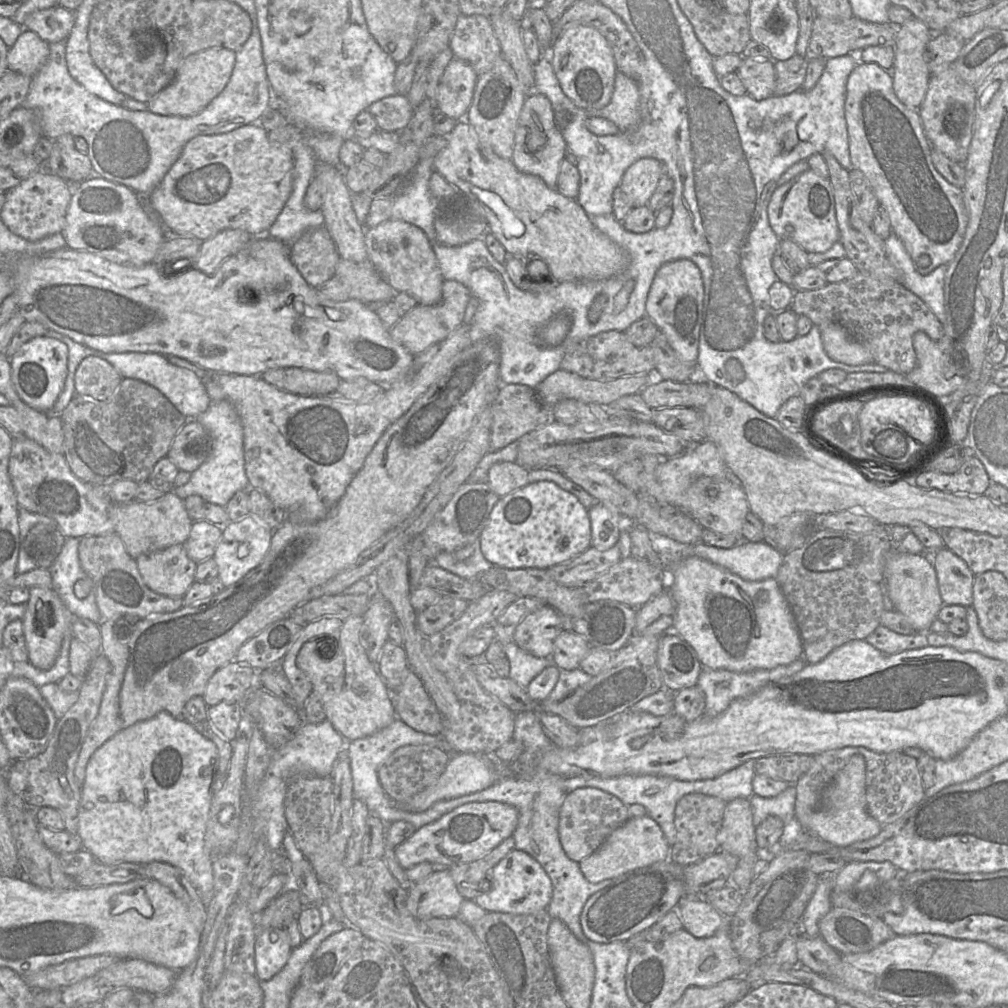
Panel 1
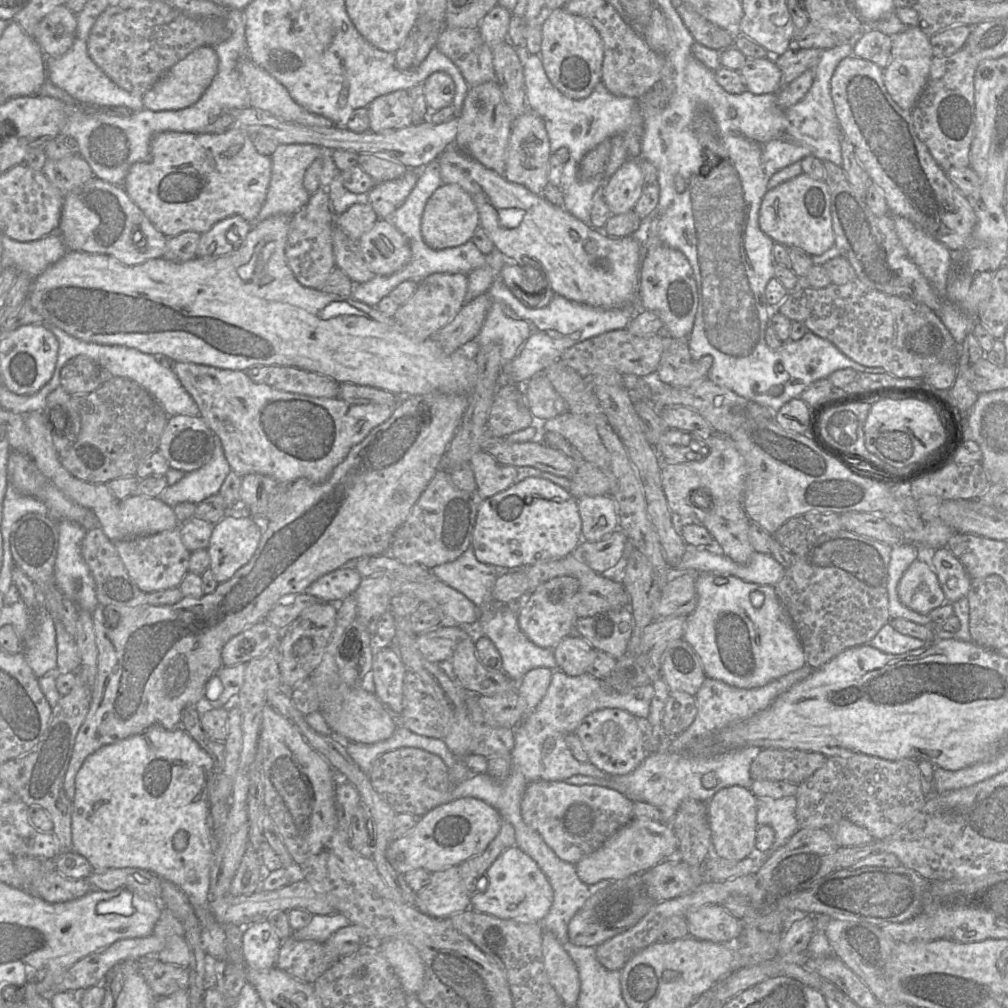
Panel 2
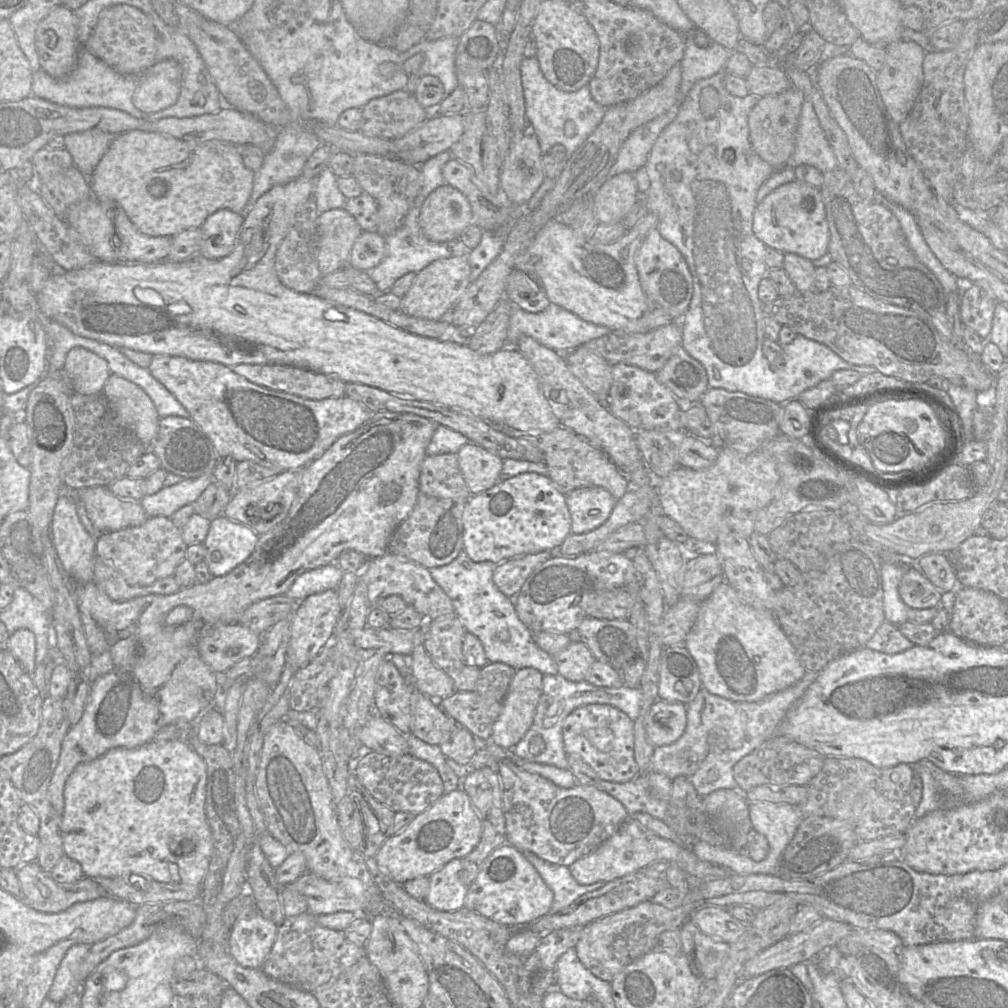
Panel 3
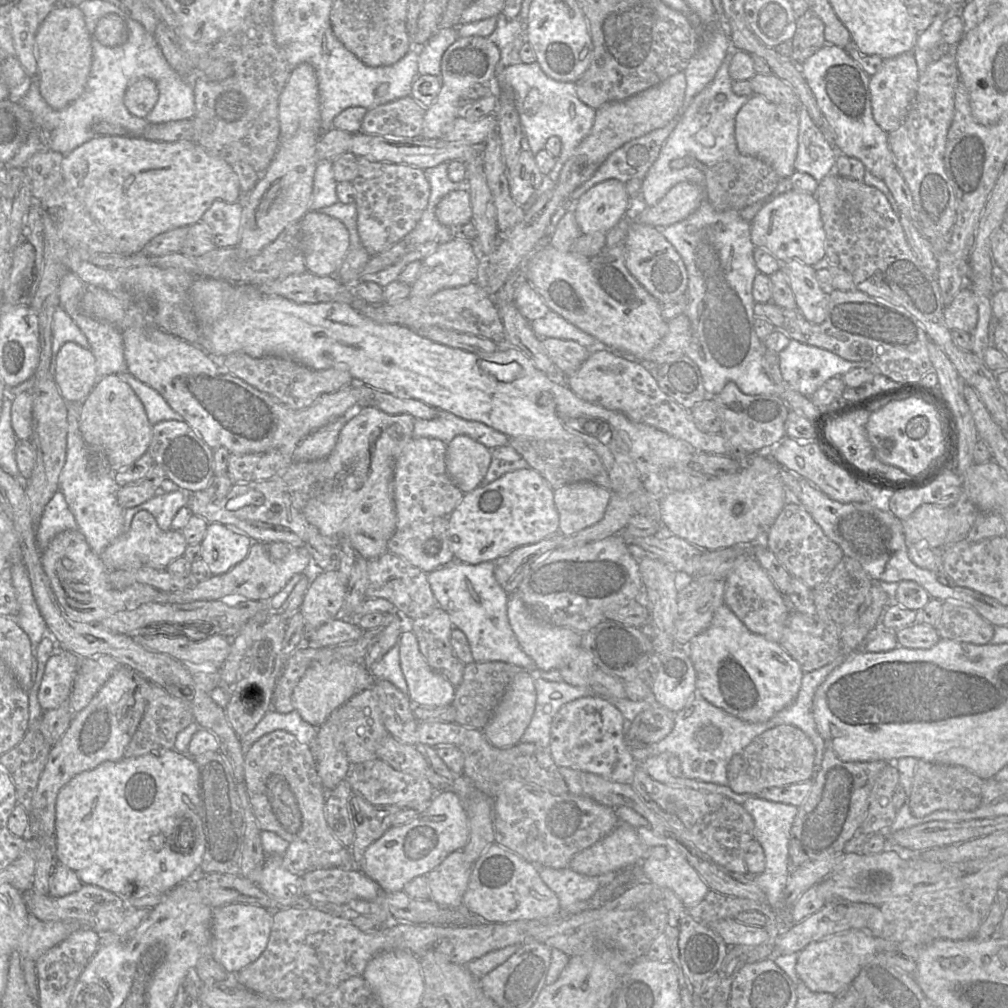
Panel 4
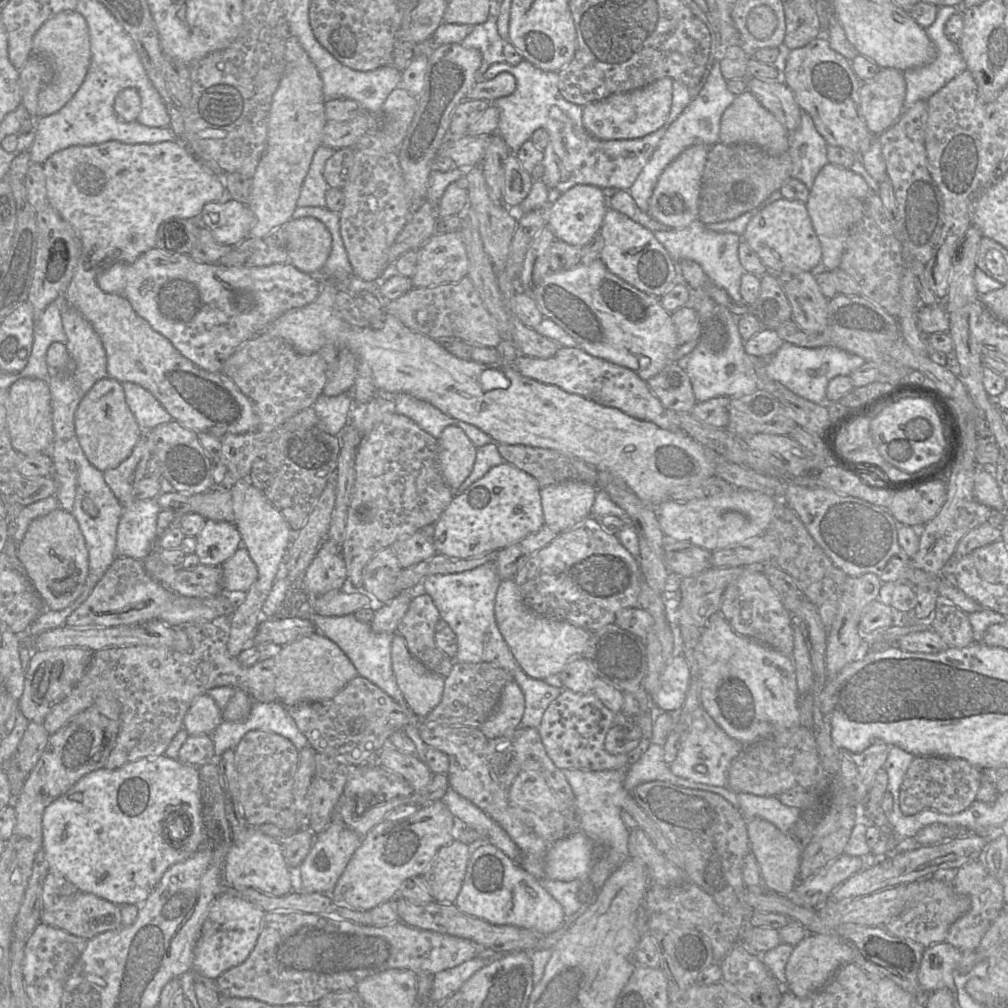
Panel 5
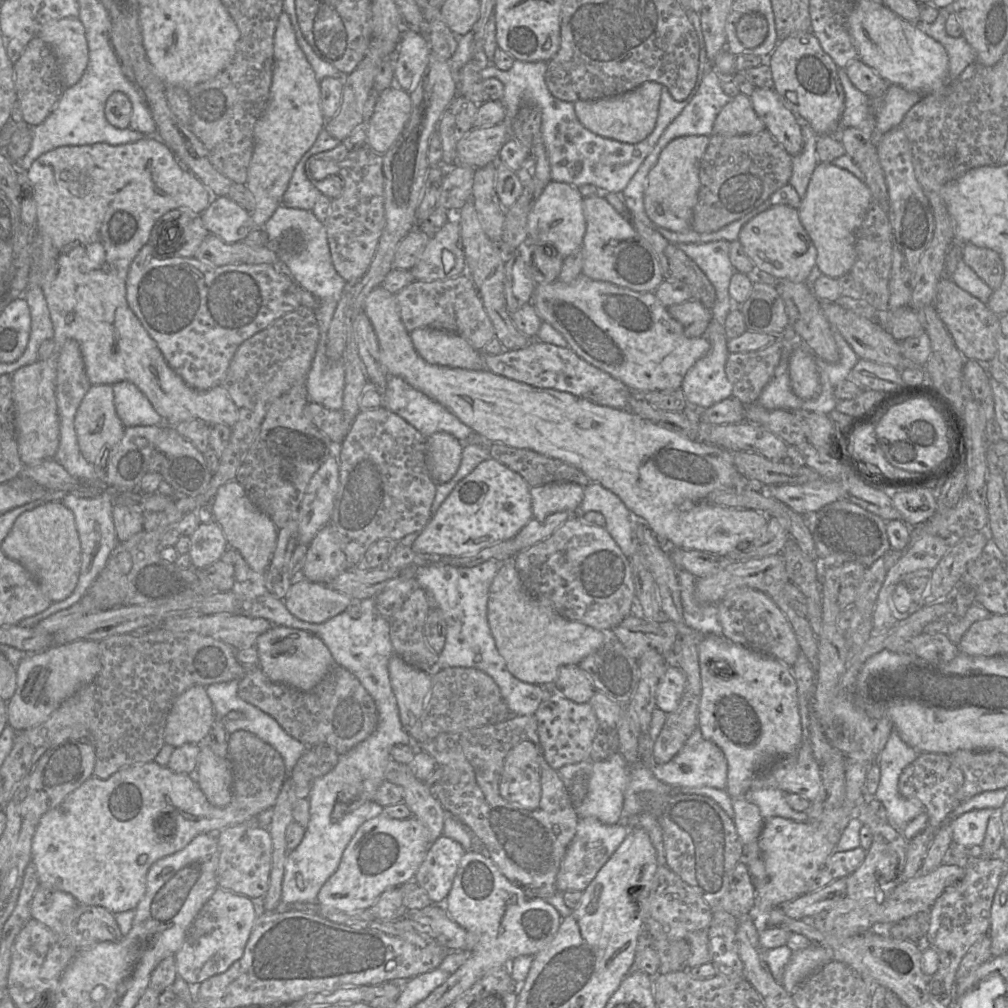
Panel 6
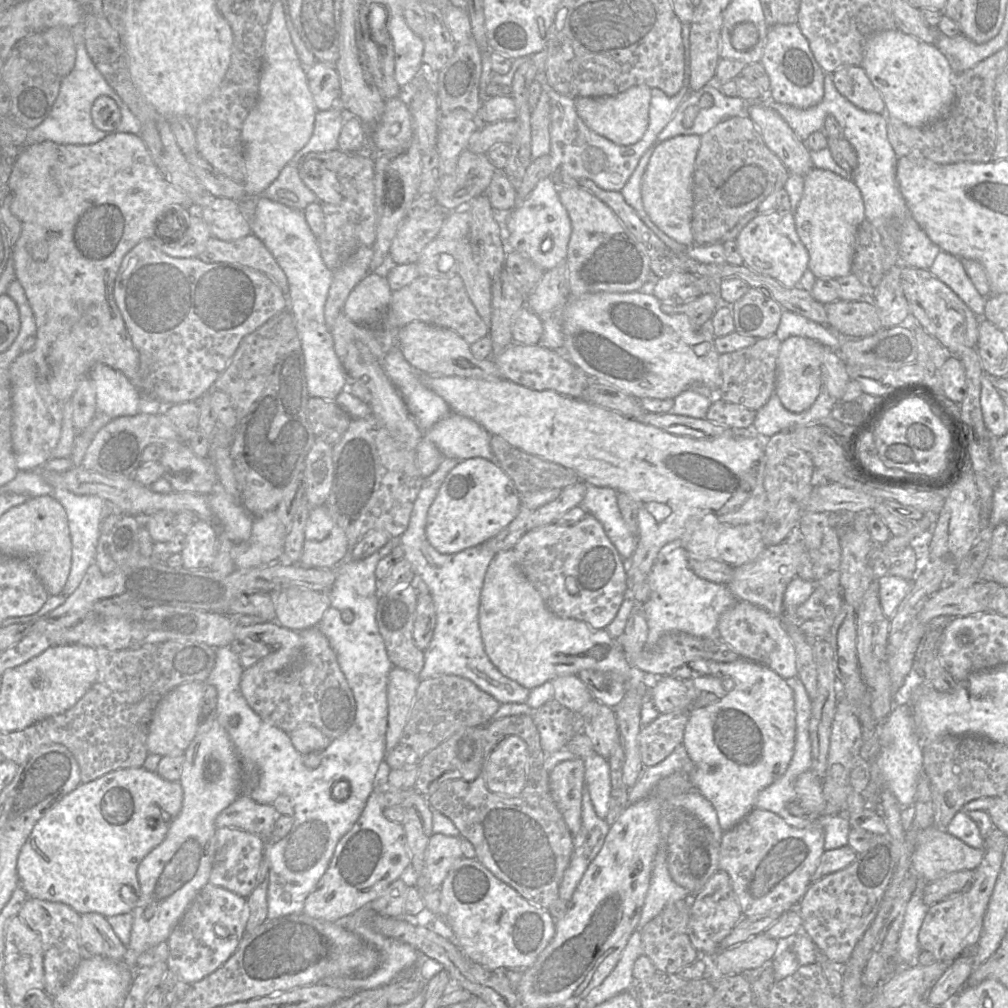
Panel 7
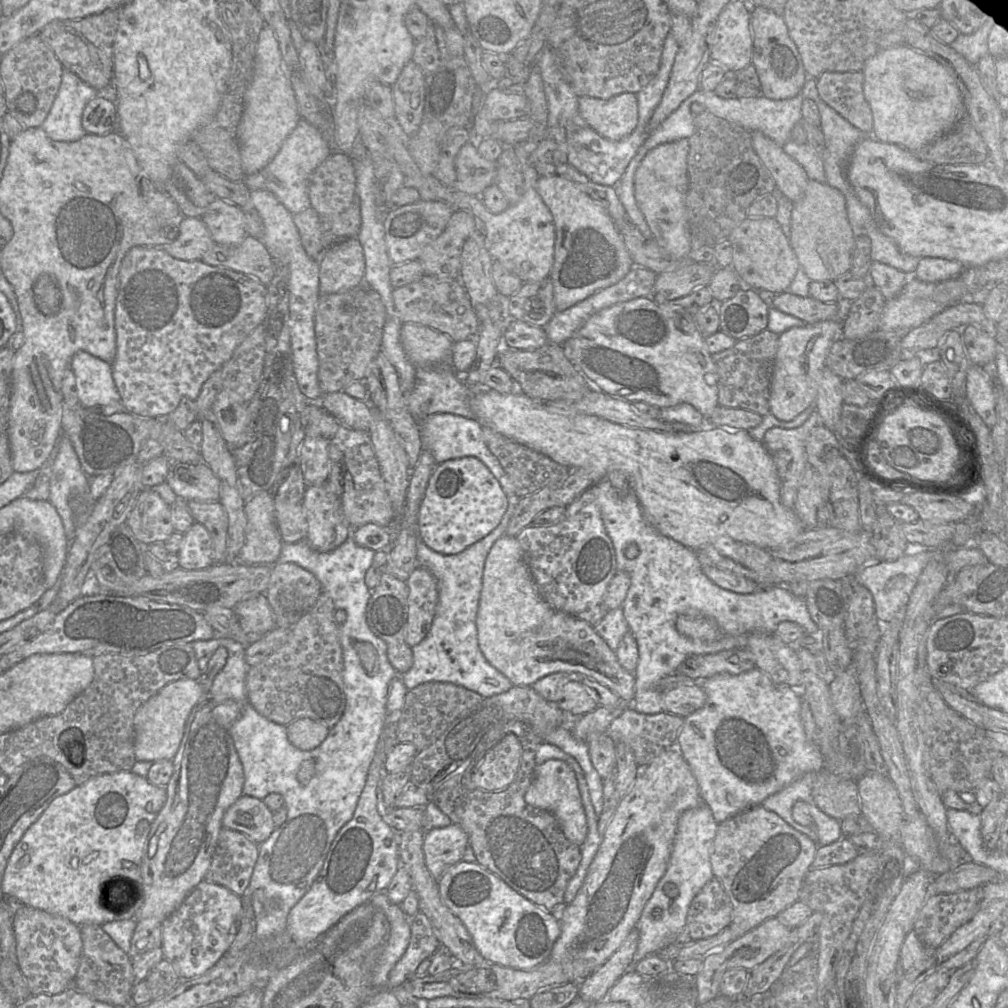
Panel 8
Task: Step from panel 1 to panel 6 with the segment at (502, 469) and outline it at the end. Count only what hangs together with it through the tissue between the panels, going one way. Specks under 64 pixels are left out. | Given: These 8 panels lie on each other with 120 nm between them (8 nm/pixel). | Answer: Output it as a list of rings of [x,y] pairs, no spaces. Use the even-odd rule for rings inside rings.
[[[447,432],[426,438],[427,466],[432,480],[436,484],[449,482],[459,469],[464,443]]]

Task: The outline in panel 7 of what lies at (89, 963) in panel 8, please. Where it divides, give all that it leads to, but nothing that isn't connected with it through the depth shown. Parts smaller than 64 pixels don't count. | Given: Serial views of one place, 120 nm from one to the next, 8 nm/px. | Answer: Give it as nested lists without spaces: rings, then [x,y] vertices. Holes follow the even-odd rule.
[[[91,912],[80,915],[80,953],[82,959],[101,956],[121,961],[125,958],[126,946],[105,916]]]

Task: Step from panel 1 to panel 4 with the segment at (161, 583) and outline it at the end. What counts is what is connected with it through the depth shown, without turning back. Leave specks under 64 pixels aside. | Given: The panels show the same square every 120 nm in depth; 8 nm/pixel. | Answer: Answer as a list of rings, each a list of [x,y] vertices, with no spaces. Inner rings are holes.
[[[141,510],[133,516],[129,530],[120,534],[101,552],[99,557],[109,570],[136,569],[145,566],[167,569],[173,560],[184,556],[187,545],[181,531],[162,530],[151,513]]]

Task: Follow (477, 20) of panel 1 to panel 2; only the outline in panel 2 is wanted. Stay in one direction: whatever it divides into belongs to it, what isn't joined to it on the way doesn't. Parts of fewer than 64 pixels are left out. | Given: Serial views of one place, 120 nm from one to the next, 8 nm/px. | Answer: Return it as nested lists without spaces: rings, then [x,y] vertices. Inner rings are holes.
[[[444,28],[441,32],[437,48],[451,59],[459,68],[470,87],[495,80],[493,67],[493,50],[483,41],[477,28]]]

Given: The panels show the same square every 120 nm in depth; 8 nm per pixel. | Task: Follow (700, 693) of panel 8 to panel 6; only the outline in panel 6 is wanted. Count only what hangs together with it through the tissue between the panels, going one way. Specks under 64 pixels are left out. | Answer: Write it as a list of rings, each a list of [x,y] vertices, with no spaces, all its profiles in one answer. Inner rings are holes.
[[[668,666],[657,688],[656,707],[671,714],[683,696],[685,677],[678,666]]]

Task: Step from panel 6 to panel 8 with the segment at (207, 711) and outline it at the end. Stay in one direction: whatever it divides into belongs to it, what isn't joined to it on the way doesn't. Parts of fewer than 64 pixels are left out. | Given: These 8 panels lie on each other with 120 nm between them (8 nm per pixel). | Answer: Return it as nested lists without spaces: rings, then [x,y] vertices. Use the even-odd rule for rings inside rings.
[[[177,680],[164,686],[143,703],[134,715],[134,754],[137,761],[172,760],[182,741],[186,721],[203,698],[200,680]]]

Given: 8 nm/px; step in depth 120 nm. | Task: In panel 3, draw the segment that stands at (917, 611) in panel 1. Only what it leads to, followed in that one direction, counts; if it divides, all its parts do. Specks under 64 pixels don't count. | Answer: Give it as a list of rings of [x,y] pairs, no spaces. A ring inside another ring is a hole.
[[[916,565],[909,566],[899,584],[902,601],[913,609],[929,609],[940,606],[942,593]]]

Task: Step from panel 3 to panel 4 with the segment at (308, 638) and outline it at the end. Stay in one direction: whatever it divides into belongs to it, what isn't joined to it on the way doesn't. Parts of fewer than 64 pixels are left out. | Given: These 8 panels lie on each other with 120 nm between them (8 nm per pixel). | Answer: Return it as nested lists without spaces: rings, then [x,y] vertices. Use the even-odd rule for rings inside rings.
[[[337,570],[317,574],[299,609],[304,619],[305,633],[336,619],[342,613],[346,590],[347,581]]]

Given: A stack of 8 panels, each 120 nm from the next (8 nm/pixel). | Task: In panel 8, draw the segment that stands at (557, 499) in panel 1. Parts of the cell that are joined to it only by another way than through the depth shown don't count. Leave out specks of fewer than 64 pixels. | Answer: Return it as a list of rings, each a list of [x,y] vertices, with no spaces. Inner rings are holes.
[[[466,456],[437,464],[419,507],[418,535],[433,551],[458,554],[500,523],[508,501],[499,481],[478,458]]]

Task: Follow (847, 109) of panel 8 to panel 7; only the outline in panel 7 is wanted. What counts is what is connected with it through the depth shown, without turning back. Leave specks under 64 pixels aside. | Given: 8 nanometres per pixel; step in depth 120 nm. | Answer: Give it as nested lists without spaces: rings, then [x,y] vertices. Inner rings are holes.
[[[846,66],[836,70],[832,81],[837,91],[856,107],[885,114],[885,103],[862,66]]]

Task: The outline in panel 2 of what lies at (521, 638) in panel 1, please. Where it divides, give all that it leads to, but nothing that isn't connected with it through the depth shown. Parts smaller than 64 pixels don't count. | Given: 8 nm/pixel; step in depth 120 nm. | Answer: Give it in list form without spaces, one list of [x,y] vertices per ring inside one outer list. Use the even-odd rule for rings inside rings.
[[[560,576],[540,584],[528,595],[528,600],[518,611],[520,630],[535,645],[553,649],[563,638],[569,636],[575,625],[576,617],[572,608],[572,598],[579,589],[579,581],[571,576]]]

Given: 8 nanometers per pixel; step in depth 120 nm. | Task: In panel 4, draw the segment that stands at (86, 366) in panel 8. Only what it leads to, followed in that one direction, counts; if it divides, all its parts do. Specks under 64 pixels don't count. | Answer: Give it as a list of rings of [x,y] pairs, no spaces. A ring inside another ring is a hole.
[[[128,371],[118,375],[126,382],[141,400],[149,422],[154,425],[164,420],[183,420],[167,401],[152,387],[135,378]]]

